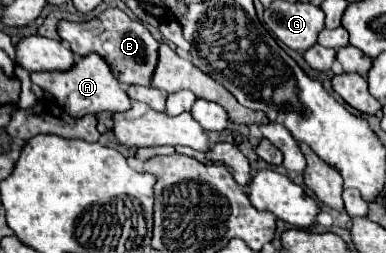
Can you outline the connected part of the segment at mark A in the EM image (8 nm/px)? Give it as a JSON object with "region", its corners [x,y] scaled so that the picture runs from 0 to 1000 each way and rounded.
{"region":[[[251,213],[199,229],[189,277],[174,285],[80,285],[80,324],[127,356],[148,387],[153,419],[194,466],[256,443],[298,451],[339,427],[339,387],[329,379],[324,348],[298,316],[277,245],[267,229],[251,229]]]}

